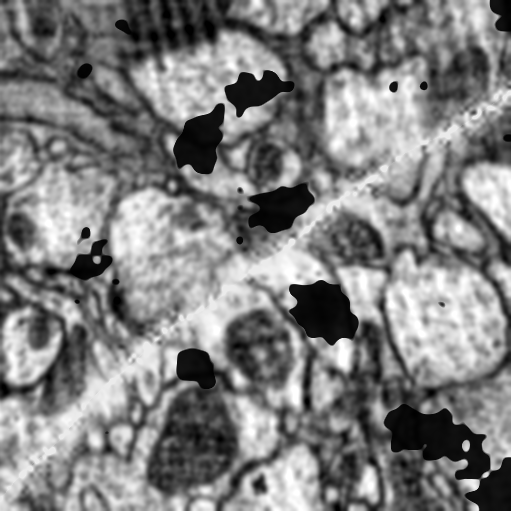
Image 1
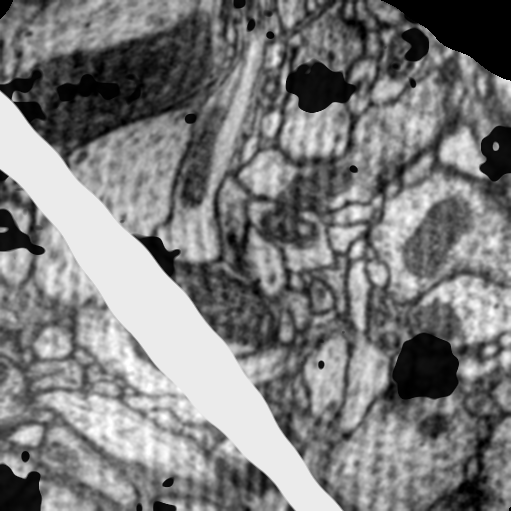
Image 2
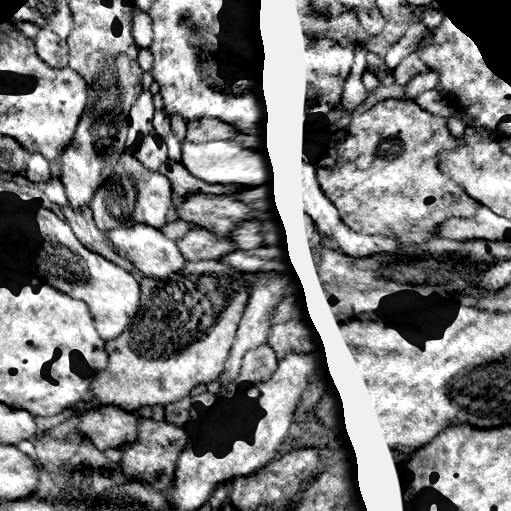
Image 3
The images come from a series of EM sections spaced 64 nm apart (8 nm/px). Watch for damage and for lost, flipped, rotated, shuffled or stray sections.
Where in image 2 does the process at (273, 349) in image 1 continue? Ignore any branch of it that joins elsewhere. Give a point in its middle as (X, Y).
(298, 234)

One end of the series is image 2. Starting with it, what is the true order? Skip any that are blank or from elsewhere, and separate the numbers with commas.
2, 3, 1

